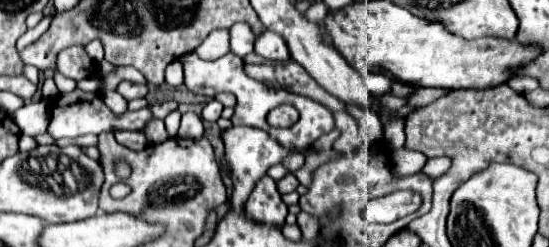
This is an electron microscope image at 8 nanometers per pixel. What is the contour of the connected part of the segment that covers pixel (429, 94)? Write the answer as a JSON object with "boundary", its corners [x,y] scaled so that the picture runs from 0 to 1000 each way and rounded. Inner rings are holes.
{"boundary":[[[760,352],[760,368],[745,393],[745,425],[749,433],[770,433],[770,425],[781,425],[781,417],[789,417],[792,401],[800,401],[800,393],[807,393],[807,385],[814,385],[821,360],[763,360]]]}

